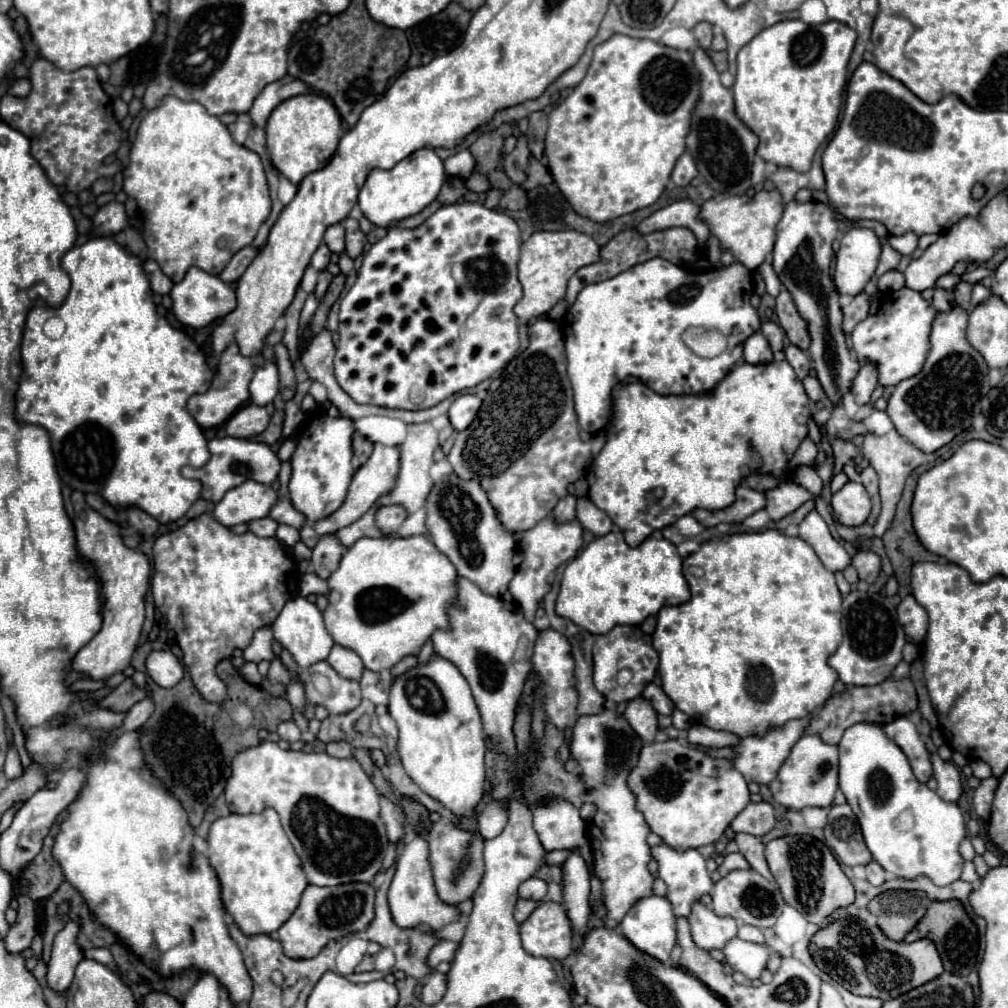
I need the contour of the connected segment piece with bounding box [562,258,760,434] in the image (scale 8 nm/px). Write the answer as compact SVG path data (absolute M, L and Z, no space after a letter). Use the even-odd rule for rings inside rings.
M652 258L648 262L632 266L626 272L620 272L610 280L588 284L586 288L582 288L576 302L570 306L570 310L562 320L566 358L568 358L568 378L574 390L574 406L576 406L580 428L590 434L598 434L608 424L608 416L610 416L608 402L612 390L626 376L634 376L642 380L658 394L702 394L708 392L710 386L716 386L730 372L730 368L742 358L744 340L760 328L758 314L750 306L752 292L754 292L752 272L738 262L722 270L688 274L684 268L664 258ZM656 326L658 326L660 344L664 346L656 346ZM692 326L716 328L726 336L730 334L728 348L714 358L696 356L682 340L684 330Z

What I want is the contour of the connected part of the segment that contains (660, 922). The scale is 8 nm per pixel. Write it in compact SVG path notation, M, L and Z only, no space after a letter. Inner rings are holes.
M646 896L642 900L638 900L630 912L622 918L622 922L618 924L618 930L642 952L658 958L660 962L668 962L670 960L670 952L676 944L676 916L672 910L672 904L662 898L662 896Z

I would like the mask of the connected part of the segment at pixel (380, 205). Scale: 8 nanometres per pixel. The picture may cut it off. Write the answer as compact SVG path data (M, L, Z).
M422 148L398 162L392 170L372 170L366 178L366 184L360 190L358 206L364 212L364 218L368 218L376 226L386 228L392 222L400 222L422 212L430 202L436 200L444 182L446 174L442 160L436 156L432 148Z

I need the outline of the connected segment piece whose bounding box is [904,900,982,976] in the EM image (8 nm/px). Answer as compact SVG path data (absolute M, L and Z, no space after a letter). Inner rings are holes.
M948 900L948 902L932 902L926 916L920 920L920 924L904 938L904 942L914 942L928 938L936 944L938 954L944 962L944 968L948 972L954 972L958 976L968 976L970 970L976 964L978 958L978 948L982 944L982 938L978 936L978 930L974 922L968 918L964 906L958 900Z

